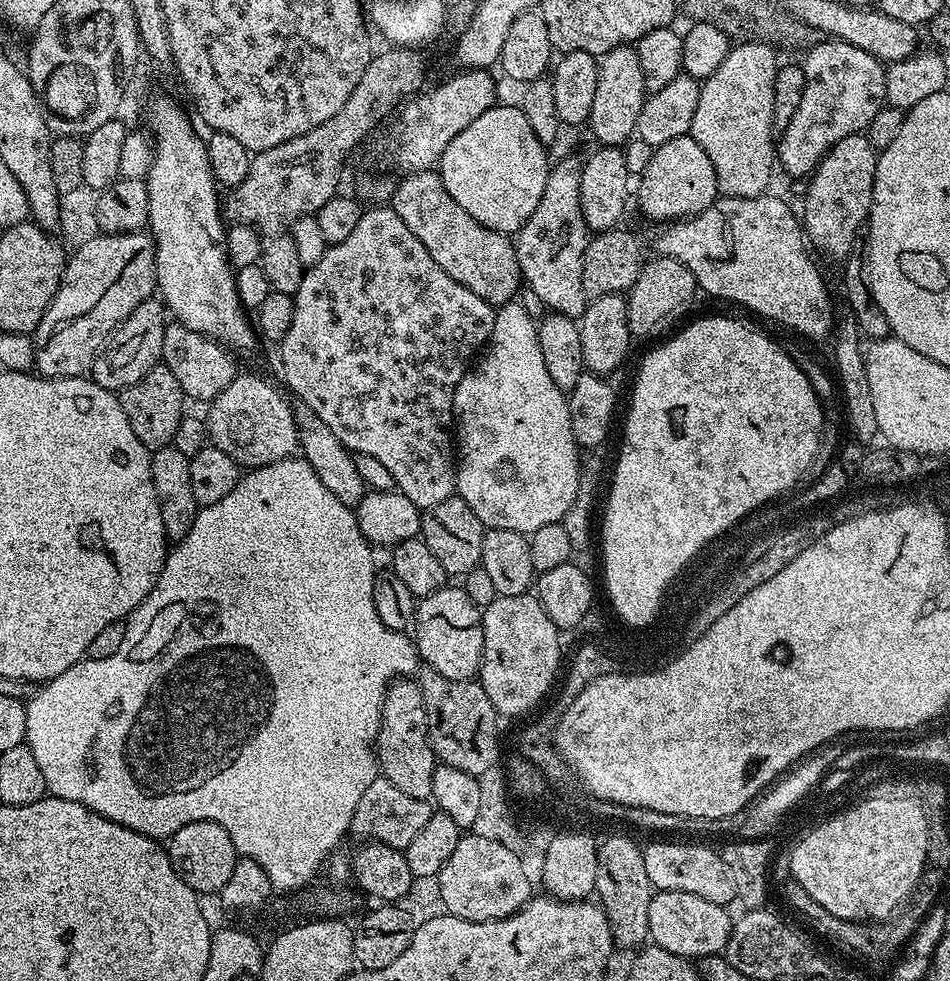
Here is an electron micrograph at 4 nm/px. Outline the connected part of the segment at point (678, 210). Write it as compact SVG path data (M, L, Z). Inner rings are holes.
M691 134L679 136L661 144L650 158L650 166L638 178L640 184L640 208L656 222L675 222L697 216L718 199L720 187L706 150L694 142Z

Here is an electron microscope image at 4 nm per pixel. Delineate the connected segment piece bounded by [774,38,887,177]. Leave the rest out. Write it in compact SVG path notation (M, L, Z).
M821 39L820 43L807 49L804 58L802 67L806 74L806 86L802 90L802 102L798 102L794 118L790 118L790 126L779 133L774 152L778 157L779 167L781 164L792 176L807 177L820 163L821 158L827 156L828 149L842 142L842 138L855 136L868 129L874 114L886 107L887 96L885 65L877 56L866 54L866 50L858 50L858 46L850 46L845 40Z

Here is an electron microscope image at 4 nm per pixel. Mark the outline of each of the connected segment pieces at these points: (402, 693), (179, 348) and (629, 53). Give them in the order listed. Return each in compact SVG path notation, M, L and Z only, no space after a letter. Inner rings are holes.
M400 678L388 686L376 735L376 763L379 775L394 782L394 786L410 794L410 798L428 800L431 797L438 761L428 737L426 702L422 702L422 690L415 679Z
M179 322L165 323L160 359L170 370L170 374L178 378L178 386L182 386L189 401L210 402L218 394L222 394L226 386L230 386L232 379L238 375L236 360L231 355L235 356L218 340L209 340L207 336L198 334Z
M623 44L606 54L602 54L596 61L598 66L598 87L594 89L594 106L590 106L590 118L587 131L592 131L592 136L600 146L623 146L636 135L638 114L642 114L642 106L646 99L646 82L642 78L642 66L638 64L638 54L635 47Z

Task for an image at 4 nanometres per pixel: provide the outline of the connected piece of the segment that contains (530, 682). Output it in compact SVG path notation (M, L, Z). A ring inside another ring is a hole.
M528 592L514 594L513 597L497 595L496 600L490 602L490 606L486 606L482 610L482 615L484 617L484 661L480 664L478 683L486 690L486 698L490 698L490 702L497 714L504 718L507 718L507 716L520 716L523 712L530 711L551 690L552 679L555 678L556 671L560 668L560 637L562 637L562 632L556 628L554 622L547 616L547 612L543 609L543 604L538 596Z

